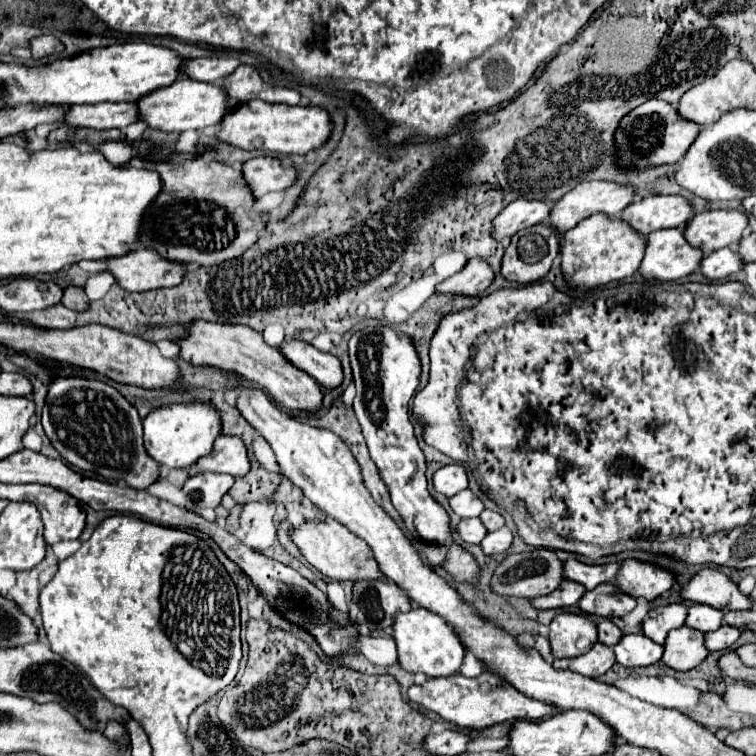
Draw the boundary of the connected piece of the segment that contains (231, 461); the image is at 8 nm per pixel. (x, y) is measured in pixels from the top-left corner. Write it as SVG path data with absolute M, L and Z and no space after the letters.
M220 435L212 447L212 451L204 457L198 459L194 465L196 473L228 473L228 475L246 475L250 469L248 463L248 451L242 443L240 437L228 437Z

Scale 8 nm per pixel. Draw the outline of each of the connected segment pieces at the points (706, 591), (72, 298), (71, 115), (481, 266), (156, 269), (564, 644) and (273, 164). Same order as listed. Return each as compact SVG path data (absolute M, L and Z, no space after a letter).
M704 569L696 573L682 589L682 597L694 603L706 603L722 611L740 611L752 607L752 597L744 595L740 587L720 571Z
M70 285L70 287L64 289L62 305L68 307L68 309L72 309L72 311L84 311L84 309L88 309L90 301L88 301L88 297L86 297L86 293L84 293L82 287Z
M98 103L68 107L60 125L86 129L122 129L134 121L138 121L136 103Z
M470 259L462 271L444 279L436 285L438 295L460 295L460 297L478 297L492 283L494 273L482 259Z
M136 249L118 259L106 259L106 271L112 273L116 283L126 291L174 287L184 275L180 263L166 261L150 249Z
M560 613L550 623L550 645L556 659L584 655L596 641L596 623L584 613Z
M254 157L242 165L242 171L256 197L268 191L284 191L296 179L294 167L282 167L276 157Z

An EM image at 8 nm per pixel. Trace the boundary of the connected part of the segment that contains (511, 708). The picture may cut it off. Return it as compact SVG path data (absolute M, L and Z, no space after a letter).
M482 673L476 679L468 679L464 675L428 679L424 685L412 685L408 689L408 699L412 703L422 705L428 711L438 713L444 721L464 729L486 729L490 725L496 725L502 721L516 721L516 719L536 721L552 713L550 707L546 707L540 701L528 699L526 695L520 695L520 691L516 691L510 683L504 683L492 673Z

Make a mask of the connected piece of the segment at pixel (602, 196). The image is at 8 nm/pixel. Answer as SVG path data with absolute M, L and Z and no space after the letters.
M584 181L578 183L572 191L568 191L564 197L560 197L550 211L550 217L546 219L546 223L558 233L564 235L568 229L576 227L578 221L594 215L594 213L602 213L608 217L620 217L622 209L632 201L634 189L632 187L624 187L618 183L608 183L608 181Z

